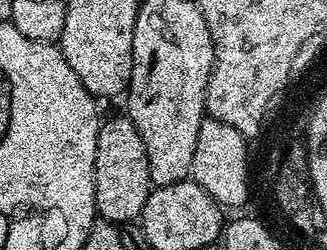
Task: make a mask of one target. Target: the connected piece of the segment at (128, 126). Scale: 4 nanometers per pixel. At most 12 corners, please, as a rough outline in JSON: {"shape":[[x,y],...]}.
{"shape":[[130,117],[101,123],[94,208],[133,222],[152,183],[148,152]]}

